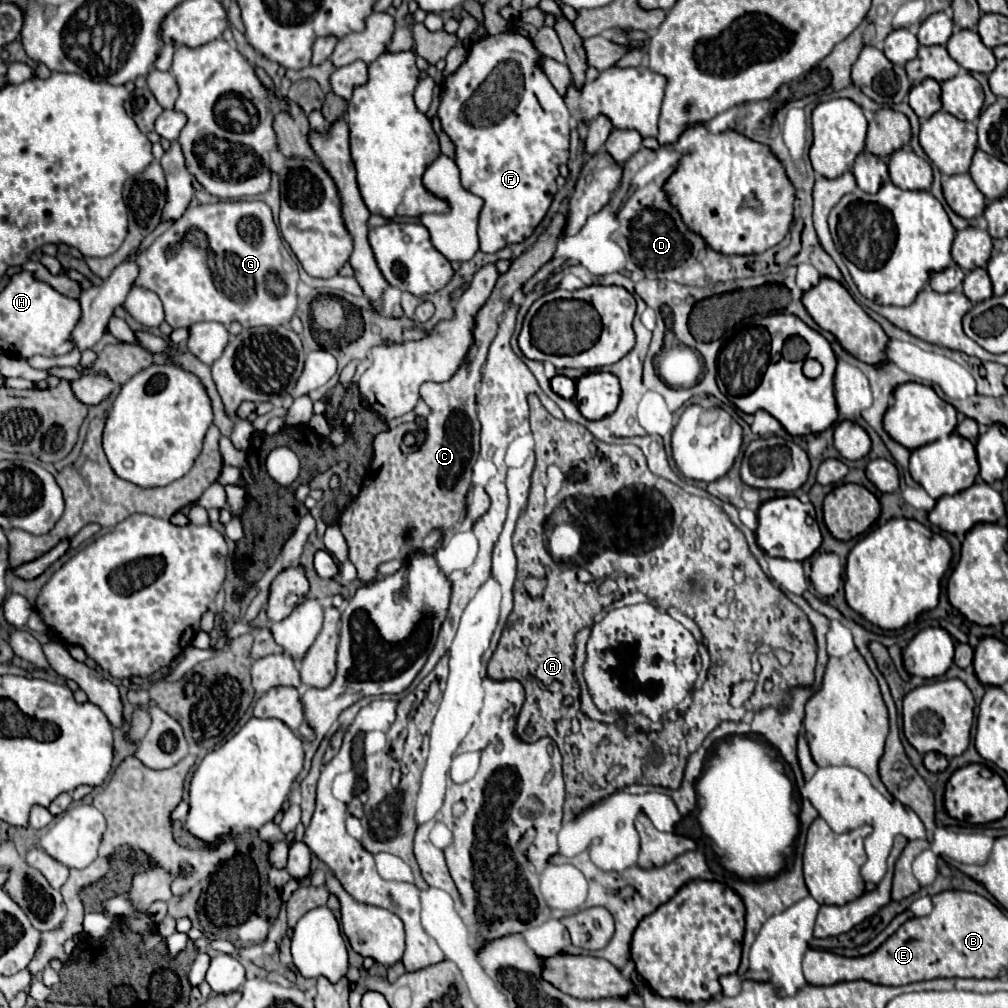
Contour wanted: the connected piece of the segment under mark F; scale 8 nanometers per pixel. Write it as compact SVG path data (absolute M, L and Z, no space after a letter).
M508 30L474 42L462 66L444 78L438 116L444 132L456 144L456 166L460 168L462 186L484 200L478 228L482 252L498 252L504 246L524 242L534 232L556 194L558 164L568 162L570 112L540 68L540 60L542 54L528 36Z

